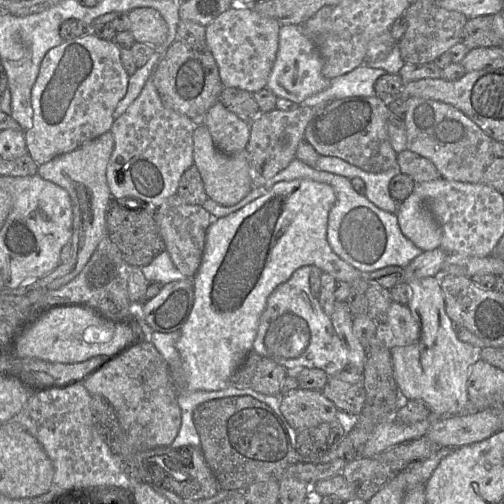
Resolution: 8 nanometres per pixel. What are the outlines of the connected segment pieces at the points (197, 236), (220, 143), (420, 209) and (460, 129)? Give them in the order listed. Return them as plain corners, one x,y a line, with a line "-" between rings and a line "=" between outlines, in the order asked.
178,194
165,200
155,209
154,219
176,268
188,279
192,279
201,264
205,248
206,233
212,223
211,214
201,205
185,202
=
219,100
200,120
207,127
215,147
226,155
234,155
246,148
250,136
250,122
241,120
=
414,192
398,203
399,227
406,238
423,252
440,247
442,230
425,202
=
419,97
409,98
405,102
407,150
429,159
443,179
482,183
486,168
495,158
492,152
493,139
450,104

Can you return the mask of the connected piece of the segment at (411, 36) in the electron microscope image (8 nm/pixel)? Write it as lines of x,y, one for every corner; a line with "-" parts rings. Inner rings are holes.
433,2
411,3
405,11
406,30
400,40
401,58
407,64
434,62
443,53
462,40
463,28
468,18
457,11
446,10

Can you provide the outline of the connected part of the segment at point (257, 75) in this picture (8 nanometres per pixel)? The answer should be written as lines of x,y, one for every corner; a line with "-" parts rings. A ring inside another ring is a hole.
233,6
205,27
205,45
217,63
223,87
239,88
255,93
267,86
276,60
280,28
281,25
277,20
260,15
251,6

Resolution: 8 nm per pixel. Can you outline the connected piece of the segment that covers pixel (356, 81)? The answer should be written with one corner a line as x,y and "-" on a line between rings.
362,64
354,70
331,80
327,89
308,97
300,105
314,107
320,104
328,105
334,100
347,97
375,97
375,82
386,73
383,69

